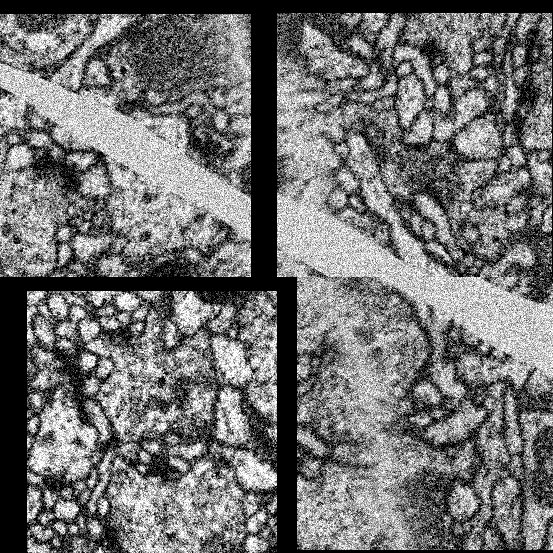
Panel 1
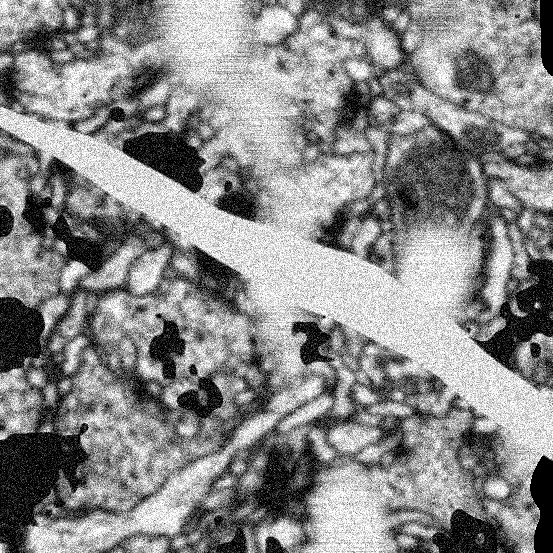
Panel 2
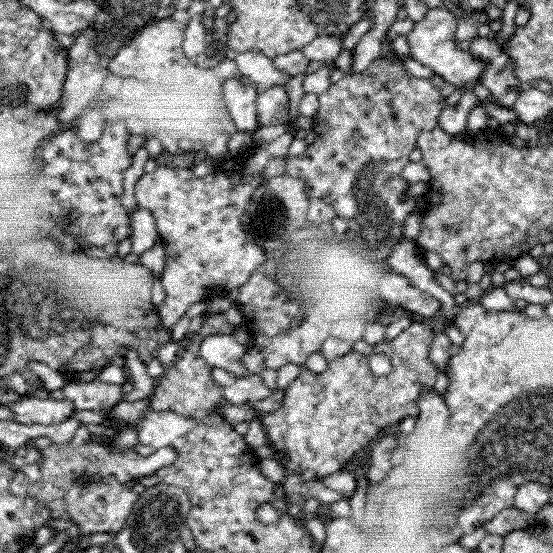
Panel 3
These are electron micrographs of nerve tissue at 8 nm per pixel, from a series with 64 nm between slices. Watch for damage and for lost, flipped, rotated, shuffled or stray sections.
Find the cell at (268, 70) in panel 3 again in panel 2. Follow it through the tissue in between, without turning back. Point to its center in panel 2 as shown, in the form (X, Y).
(276, 23)

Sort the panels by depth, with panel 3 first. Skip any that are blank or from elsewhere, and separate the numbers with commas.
3, 1, 2

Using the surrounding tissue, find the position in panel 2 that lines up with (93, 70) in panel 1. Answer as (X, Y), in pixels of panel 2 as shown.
(416, 114)

